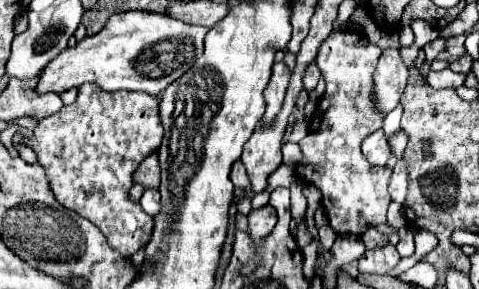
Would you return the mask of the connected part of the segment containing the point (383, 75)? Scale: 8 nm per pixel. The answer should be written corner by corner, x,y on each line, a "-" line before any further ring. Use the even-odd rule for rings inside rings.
384,50
374,74
376,108
382,114
388,114
398,106
408,82
408,70
410,68
404,66
400,50

